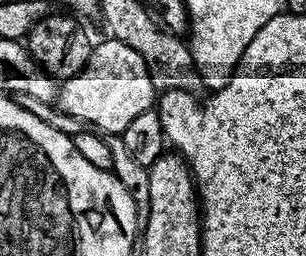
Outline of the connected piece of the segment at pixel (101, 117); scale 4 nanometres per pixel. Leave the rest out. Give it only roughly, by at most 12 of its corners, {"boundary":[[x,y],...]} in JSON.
{"boundary":[[105,38],[60,81],[62,112],[119,134],[154,107],[131,46]]}

